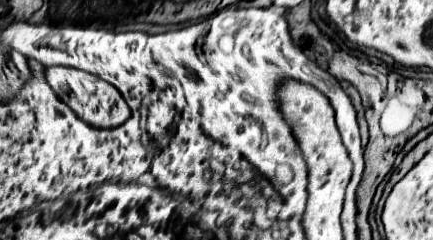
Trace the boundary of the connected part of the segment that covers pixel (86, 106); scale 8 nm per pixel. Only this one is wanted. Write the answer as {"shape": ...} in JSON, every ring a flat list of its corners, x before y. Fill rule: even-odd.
{"shape":[[71,67,69,69,53,69,51,89,55,91,55,95,59,95,59,99,63,99,79,115,79,119,83,119,85,123,89,123,91,127,97,127,97,129,119,127,131,115,125,99,113,85,109,85,107,81,103,81,91,73,79,71,79,69,71,69]]}

